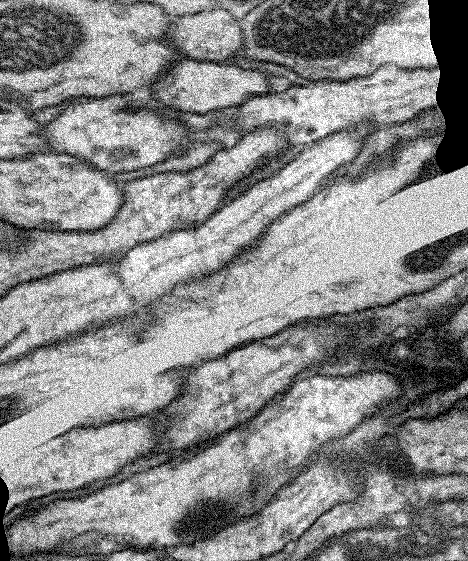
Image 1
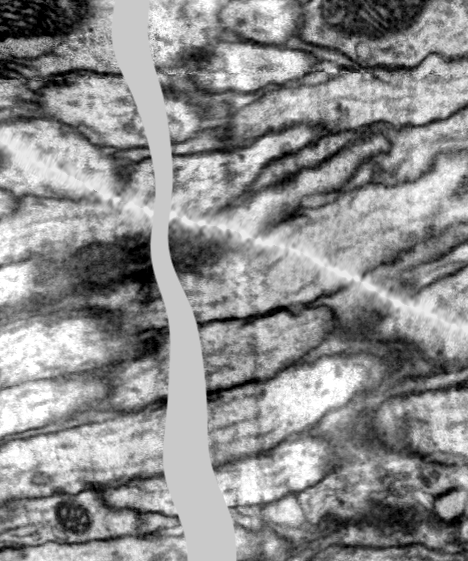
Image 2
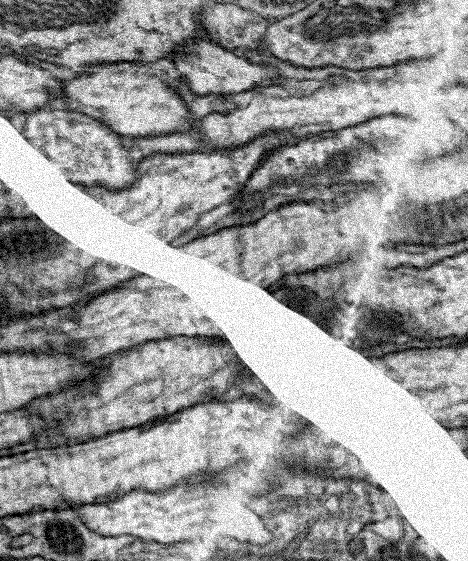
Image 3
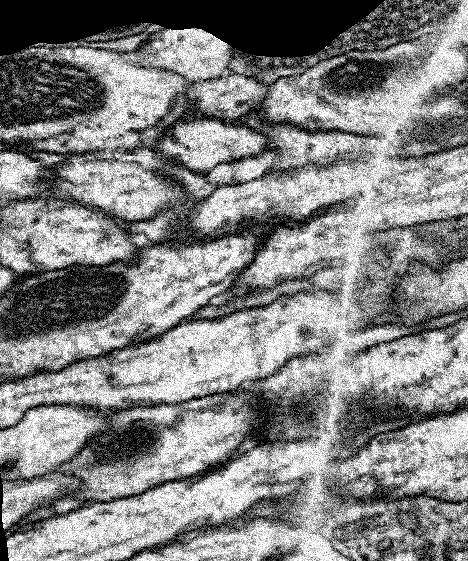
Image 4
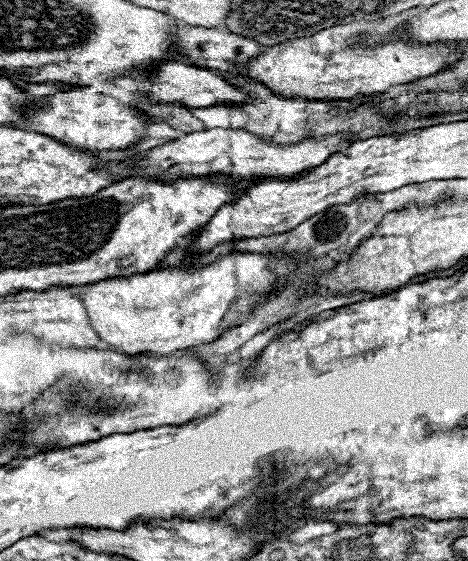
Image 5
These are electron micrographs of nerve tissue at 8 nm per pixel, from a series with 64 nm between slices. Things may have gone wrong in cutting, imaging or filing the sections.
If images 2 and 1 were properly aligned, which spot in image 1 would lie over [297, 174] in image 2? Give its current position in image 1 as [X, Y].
[253, 191]

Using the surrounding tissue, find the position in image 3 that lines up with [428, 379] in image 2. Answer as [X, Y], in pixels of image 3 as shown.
[429, 342]

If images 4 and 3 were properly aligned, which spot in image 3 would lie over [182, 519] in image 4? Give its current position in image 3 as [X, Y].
[120, 472]

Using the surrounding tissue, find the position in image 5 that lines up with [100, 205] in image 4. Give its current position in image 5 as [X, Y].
[95, 138]

